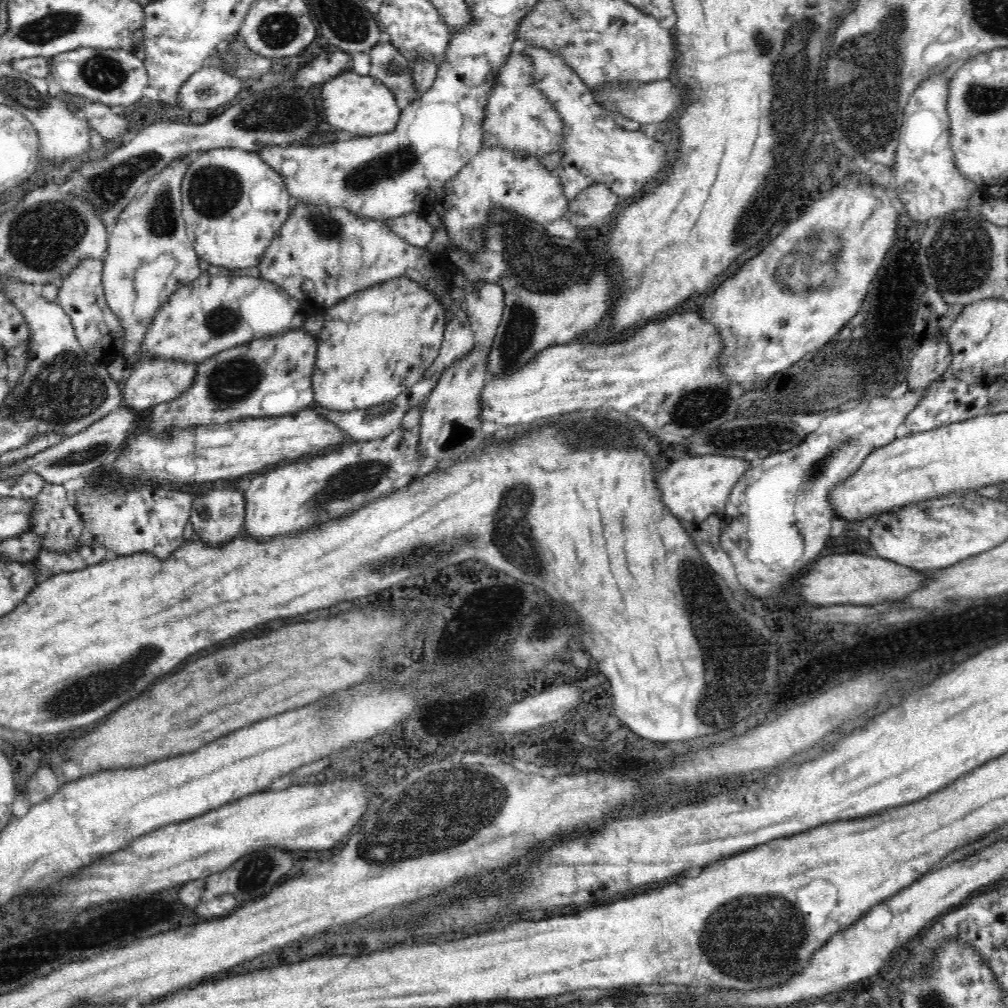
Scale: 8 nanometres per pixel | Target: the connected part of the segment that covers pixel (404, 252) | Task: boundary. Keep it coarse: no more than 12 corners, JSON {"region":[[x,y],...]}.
{"region":[[294,206],[258,265],[304,309],[442,266],[383,221]]}

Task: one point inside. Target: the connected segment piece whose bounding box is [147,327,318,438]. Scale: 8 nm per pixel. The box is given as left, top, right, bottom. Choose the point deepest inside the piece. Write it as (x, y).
(230, 386)

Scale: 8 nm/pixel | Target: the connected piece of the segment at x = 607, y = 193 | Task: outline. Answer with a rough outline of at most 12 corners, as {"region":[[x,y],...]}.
{"region":[[602,183],[584,188],[565,218],[588,228],[603,224],[619,196]]}

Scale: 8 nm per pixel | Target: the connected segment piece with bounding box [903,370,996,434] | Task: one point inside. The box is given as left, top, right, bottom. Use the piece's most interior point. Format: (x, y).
(947, 400)

